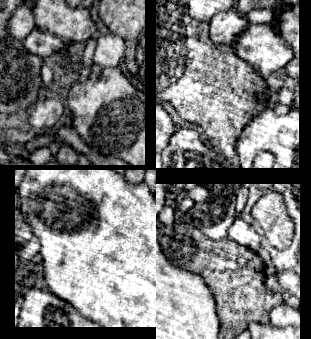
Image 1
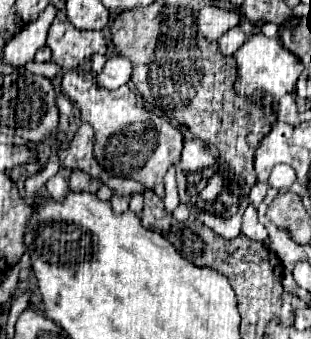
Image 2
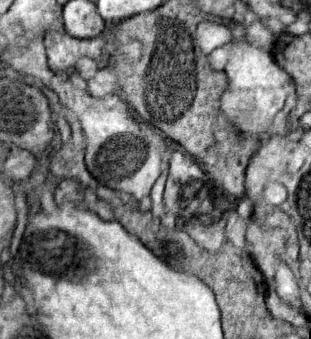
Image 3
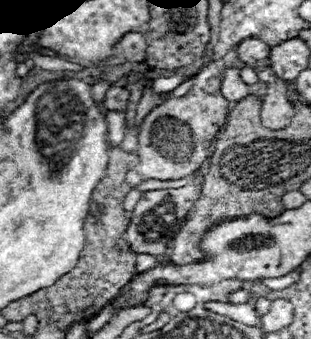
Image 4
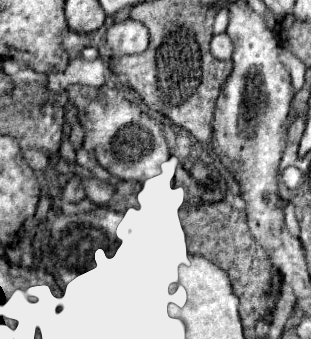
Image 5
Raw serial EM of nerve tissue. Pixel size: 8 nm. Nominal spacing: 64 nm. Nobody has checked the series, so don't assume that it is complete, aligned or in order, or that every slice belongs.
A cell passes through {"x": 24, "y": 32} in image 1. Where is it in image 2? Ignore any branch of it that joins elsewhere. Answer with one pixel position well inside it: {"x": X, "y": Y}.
{"x": 21, "y": 51}

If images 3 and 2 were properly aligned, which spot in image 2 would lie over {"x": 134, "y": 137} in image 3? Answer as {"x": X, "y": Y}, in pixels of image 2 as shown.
{"x": 143, "y": 126}

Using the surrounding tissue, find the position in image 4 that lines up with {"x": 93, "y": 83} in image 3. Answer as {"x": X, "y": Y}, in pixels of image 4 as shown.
{"x": 233, "y": 90}

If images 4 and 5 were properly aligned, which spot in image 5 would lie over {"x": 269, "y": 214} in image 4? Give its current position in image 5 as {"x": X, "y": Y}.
{"x": 229, "y": 72}

